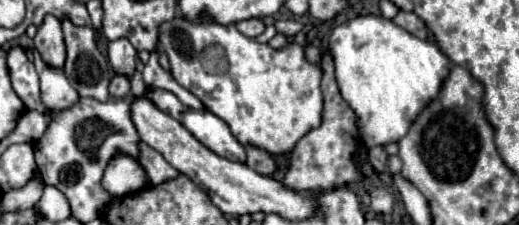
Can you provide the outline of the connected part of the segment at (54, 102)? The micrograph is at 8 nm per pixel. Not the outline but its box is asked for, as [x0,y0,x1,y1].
[32,48,78,108]

